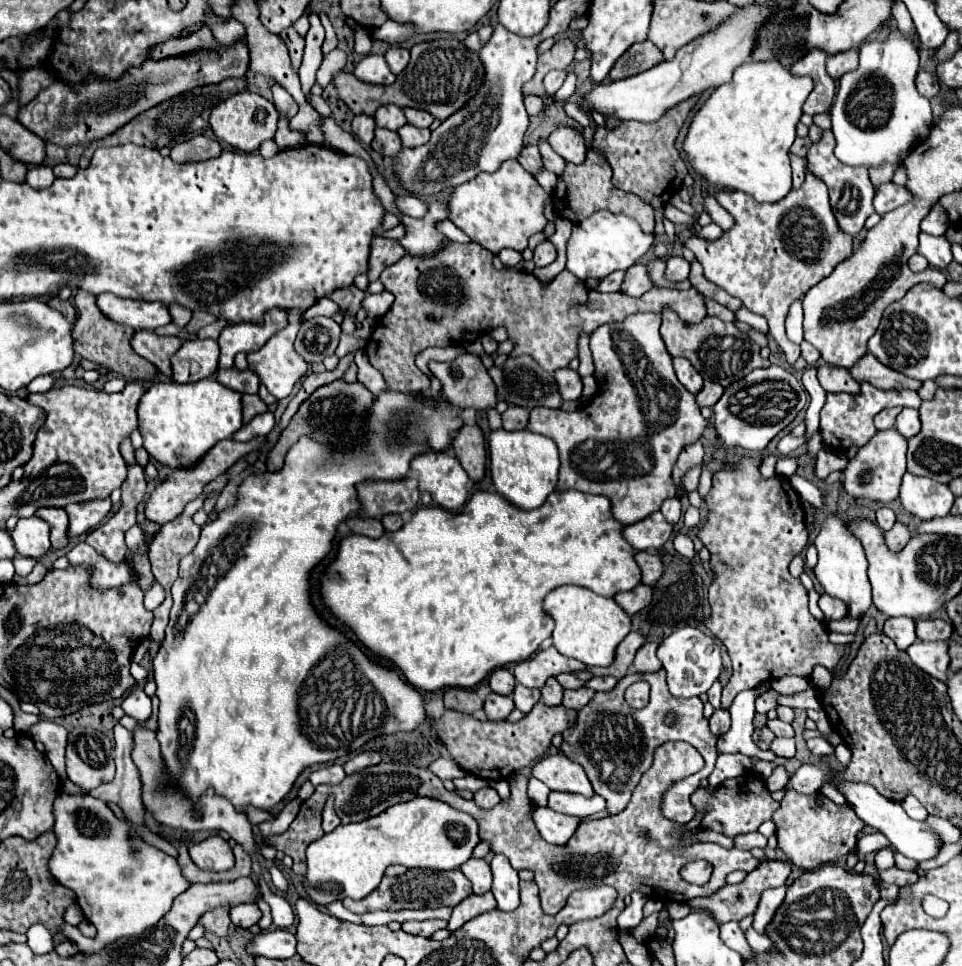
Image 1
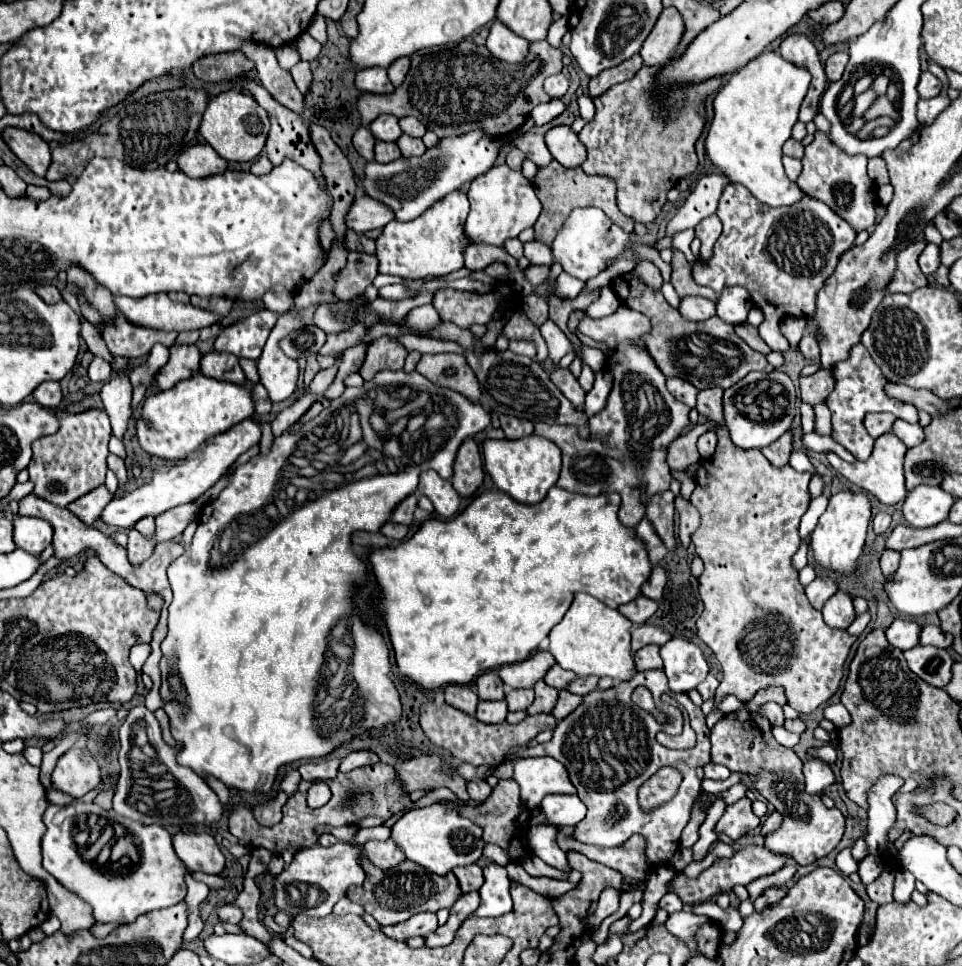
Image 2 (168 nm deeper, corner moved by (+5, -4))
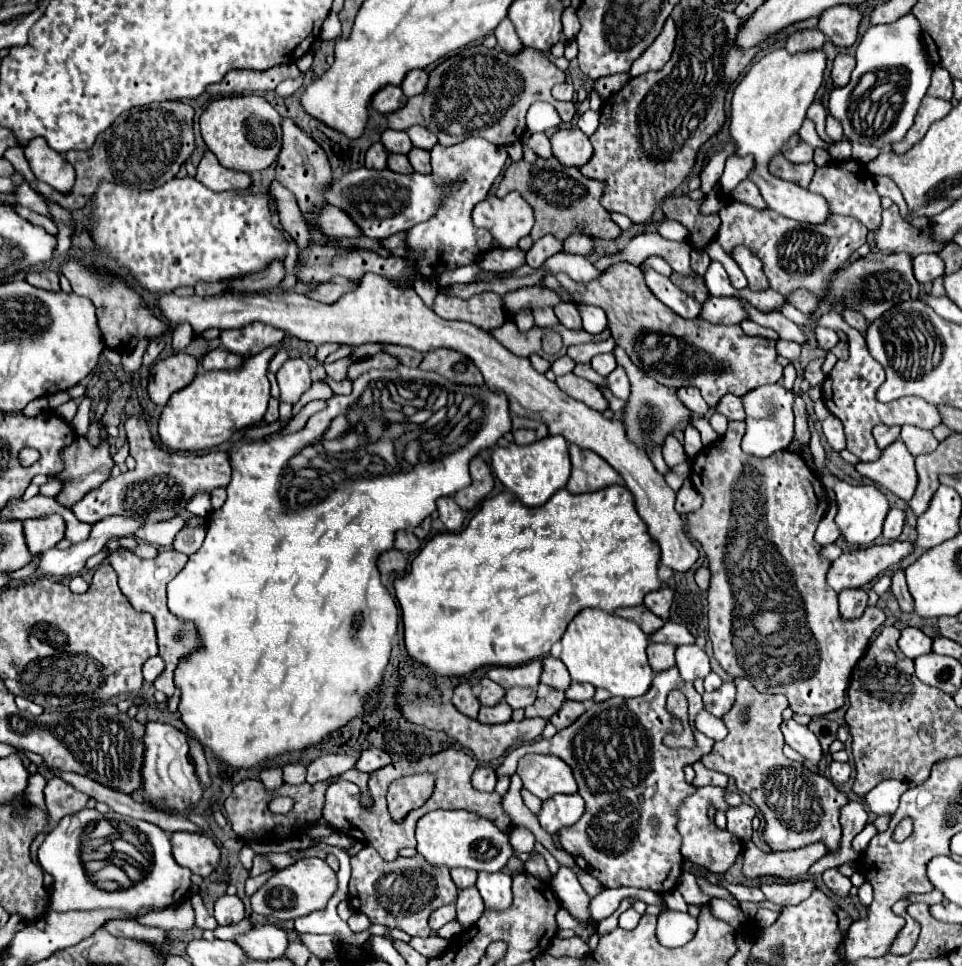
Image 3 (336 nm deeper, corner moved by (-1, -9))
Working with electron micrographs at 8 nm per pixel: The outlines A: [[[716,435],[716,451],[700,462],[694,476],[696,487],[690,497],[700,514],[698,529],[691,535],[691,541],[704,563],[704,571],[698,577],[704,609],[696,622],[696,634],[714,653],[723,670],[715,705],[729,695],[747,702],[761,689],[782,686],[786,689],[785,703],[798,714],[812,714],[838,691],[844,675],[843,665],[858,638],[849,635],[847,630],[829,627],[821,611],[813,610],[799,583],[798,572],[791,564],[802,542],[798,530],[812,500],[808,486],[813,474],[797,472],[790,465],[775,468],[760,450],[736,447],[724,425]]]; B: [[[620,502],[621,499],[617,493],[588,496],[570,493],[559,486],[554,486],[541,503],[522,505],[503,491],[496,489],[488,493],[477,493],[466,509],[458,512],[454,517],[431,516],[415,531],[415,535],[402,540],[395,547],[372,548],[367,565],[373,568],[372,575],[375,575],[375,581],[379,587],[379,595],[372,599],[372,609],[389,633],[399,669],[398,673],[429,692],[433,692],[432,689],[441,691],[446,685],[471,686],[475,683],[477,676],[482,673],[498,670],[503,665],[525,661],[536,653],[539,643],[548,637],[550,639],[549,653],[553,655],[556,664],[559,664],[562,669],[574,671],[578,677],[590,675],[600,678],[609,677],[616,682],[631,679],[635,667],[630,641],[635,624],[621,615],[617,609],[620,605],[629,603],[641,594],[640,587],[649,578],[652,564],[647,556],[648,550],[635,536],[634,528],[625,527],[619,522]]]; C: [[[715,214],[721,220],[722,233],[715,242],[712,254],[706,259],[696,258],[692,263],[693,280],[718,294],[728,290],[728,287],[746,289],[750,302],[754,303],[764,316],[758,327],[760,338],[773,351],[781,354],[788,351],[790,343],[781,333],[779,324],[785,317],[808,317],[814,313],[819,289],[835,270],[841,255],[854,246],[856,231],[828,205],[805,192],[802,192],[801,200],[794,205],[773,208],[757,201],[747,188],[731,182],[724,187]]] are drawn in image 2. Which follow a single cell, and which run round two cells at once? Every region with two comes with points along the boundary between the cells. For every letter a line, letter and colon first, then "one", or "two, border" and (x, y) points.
A: one
B: two, border (616, 609), (586, 592), (576, 592), (564, 615), (548, 632), (548, 636)
C: one

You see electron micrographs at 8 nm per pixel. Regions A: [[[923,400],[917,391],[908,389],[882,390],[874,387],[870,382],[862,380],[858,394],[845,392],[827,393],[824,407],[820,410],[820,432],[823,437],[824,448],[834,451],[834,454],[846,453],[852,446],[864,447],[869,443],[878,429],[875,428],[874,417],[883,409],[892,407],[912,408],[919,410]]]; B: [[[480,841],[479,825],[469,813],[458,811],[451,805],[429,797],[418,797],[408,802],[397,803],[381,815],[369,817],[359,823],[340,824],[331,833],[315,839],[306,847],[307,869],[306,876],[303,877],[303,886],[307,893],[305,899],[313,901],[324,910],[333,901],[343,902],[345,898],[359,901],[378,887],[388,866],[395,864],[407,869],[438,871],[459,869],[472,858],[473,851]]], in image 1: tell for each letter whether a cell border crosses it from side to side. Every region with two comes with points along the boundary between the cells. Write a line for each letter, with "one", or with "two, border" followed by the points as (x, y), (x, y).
A: one
B: one

